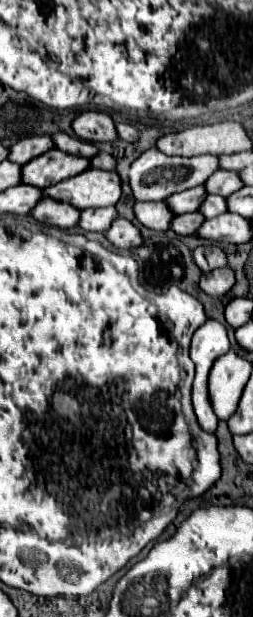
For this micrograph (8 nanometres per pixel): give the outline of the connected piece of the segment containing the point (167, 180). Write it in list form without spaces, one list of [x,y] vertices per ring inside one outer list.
[[[149,148],[145,150],[133,164],[129,172],[129,182],[133,188],[135,200],[165,200],[175,192],[183,192],[189,188],[195,188],[199,184],[205,184],[207,178],[219,168],[217,156],[167,156],[161,150]]]

